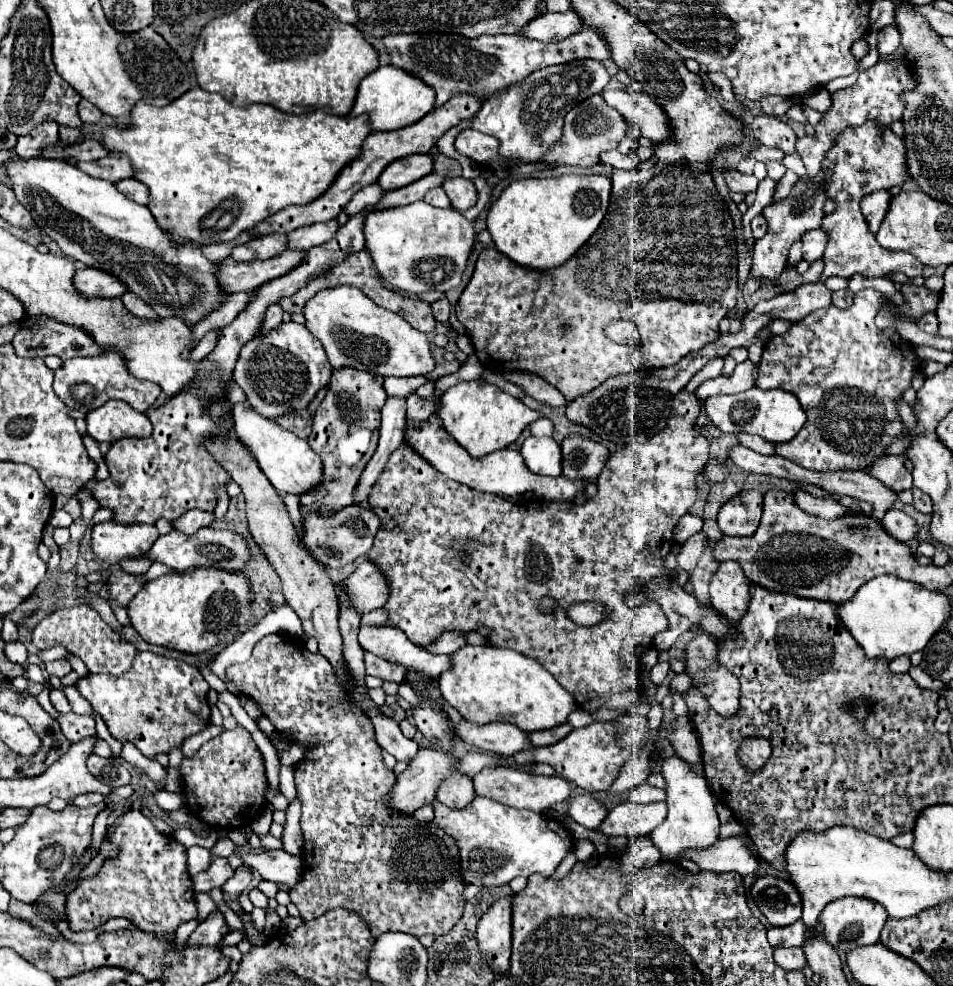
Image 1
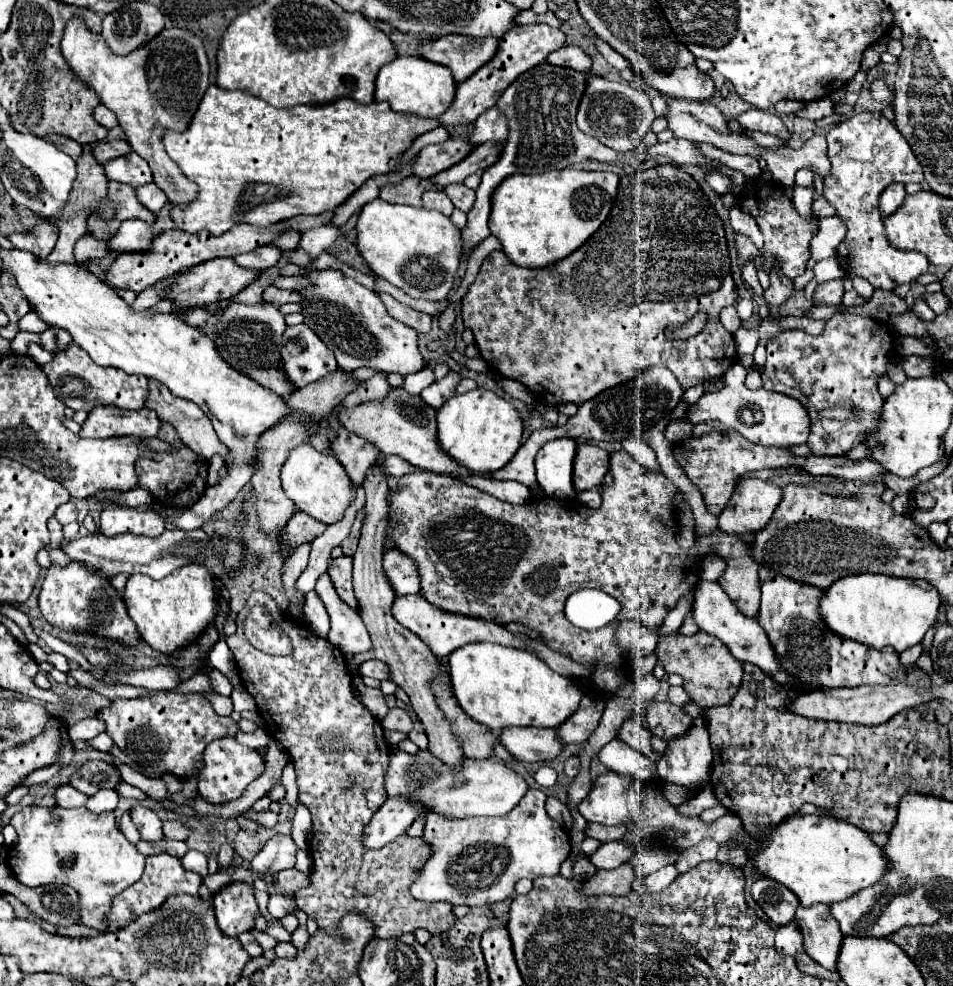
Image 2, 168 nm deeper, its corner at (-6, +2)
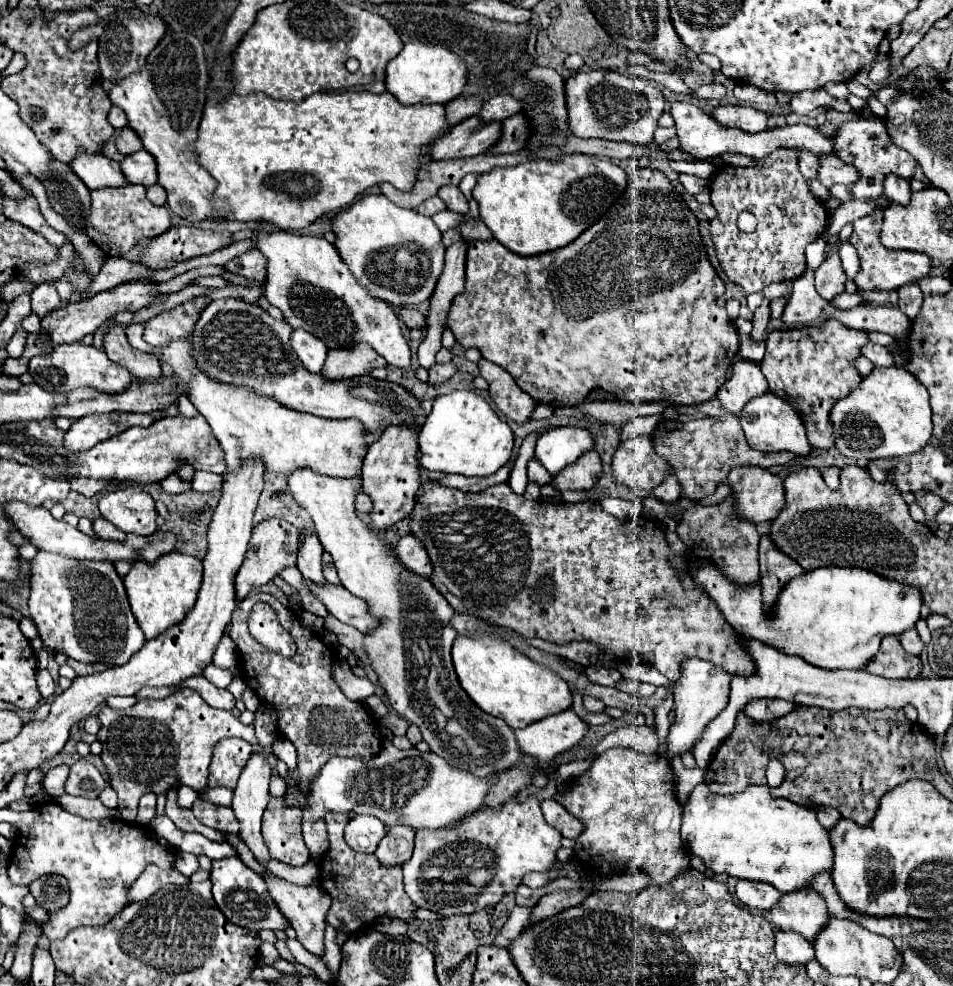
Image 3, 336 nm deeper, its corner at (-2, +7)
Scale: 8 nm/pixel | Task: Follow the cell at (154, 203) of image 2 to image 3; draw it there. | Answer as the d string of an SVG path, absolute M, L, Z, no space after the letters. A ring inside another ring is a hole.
M158 184L148 186L148 188L146 188L146 194L148 194L148 200L150 200L152 204L156 204L156 206L162 206L162 204L166 202L166 192L164 192L164 188L158 186Z

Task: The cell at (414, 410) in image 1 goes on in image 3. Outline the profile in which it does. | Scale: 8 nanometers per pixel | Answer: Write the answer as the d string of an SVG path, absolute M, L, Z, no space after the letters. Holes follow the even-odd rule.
M446 362L446 364L434 364L428 372L428 384L430 386L436 386L436 384L442 384L446 382L448 378L452 378L456 372L456 366L454 362Z

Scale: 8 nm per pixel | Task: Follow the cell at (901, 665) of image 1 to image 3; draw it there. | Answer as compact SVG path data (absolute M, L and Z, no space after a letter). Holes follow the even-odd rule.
M912 628L912 630L908 630L908 632L904 632L902 636L900 636L900 644L902 644L902 648L908 652L908 654L920 654L922 652L922 640L920 640L920 636L918 636L918 632L916 632L916 628Z

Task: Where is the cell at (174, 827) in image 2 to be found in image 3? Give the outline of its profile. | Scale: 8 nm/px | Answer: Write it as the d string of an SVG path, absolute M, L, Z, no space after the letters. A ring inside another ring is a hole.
M168 794L166 816L170 816L170 820L172 820L180 830L184 830L184 832L197 832L212 841L224 842L224 834L222 834L222 832L200 824L198 820L194 820L194 816L192 816L192 812L190 812L188 808L178 806L176 794Z

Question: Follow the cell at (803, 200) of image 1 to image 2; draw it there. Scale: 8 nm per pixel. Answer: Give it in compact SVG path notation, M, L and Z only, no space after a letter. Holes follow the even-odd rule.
M770 275L770 289L764 291L764 299L768 303L768 307L780 307L790 295L792 295L792 281L788 281L788 277L780 277L780 275Z

